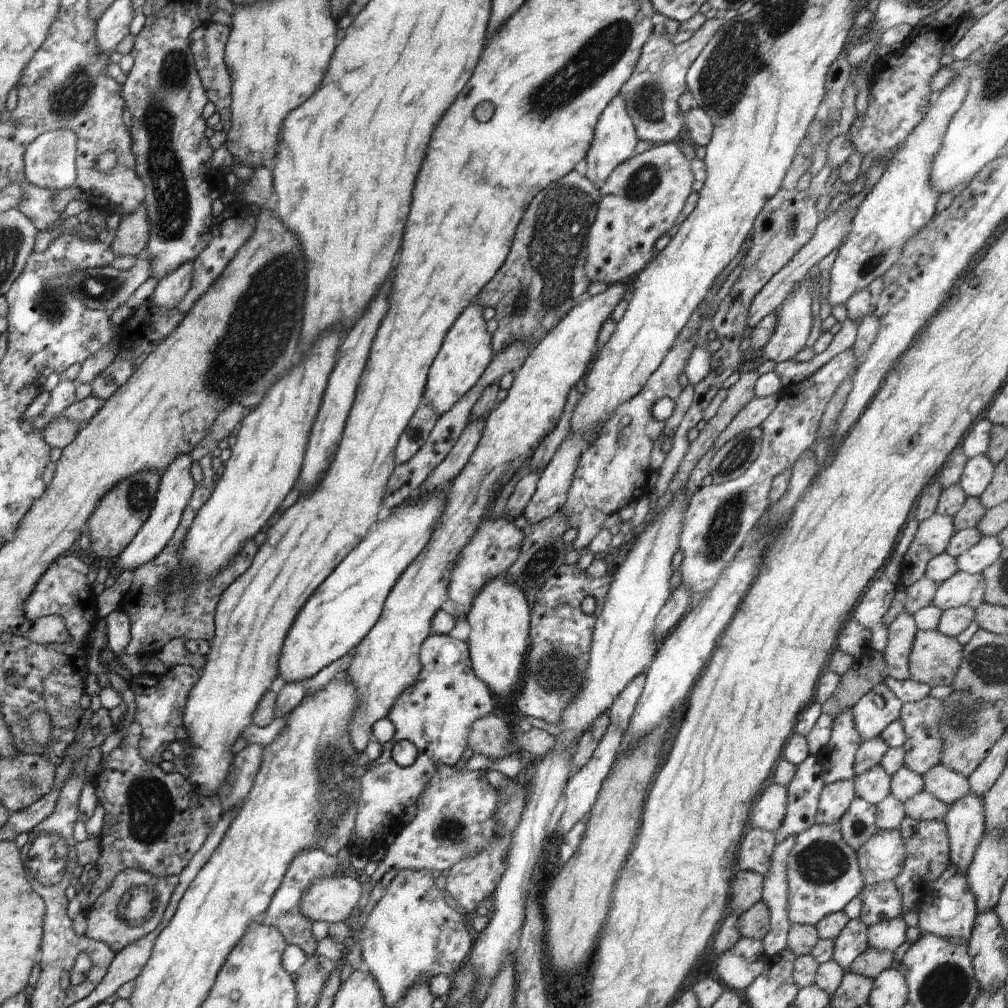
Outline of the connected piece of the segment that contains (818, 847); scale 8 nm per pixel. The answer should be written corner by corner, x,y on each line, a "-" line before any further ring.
816,823
798,834
787,860
786,910
790,924
816,927
826,916
842,911
866,887
857,852
844,841
839,823

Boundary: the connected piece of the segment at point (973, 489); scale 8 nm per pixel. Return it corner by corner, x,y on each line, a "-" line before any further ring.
987,455
972,457
965,465
960,487
964,490
966,497
980,497
992,482
995,466

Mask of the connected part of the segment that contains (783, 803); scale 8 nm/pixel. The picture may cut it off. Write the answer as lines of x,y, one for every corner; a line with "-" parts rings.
770,784
760,800
752,806
750,826
776,833
787,814
787,789
778,784

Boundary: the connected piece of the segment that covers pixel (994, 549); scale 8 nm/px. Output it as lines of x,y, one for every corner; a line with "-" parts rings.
983,536
978,544
957,558
958,569
972,575
983,573
998,561
1003,550
997,536

